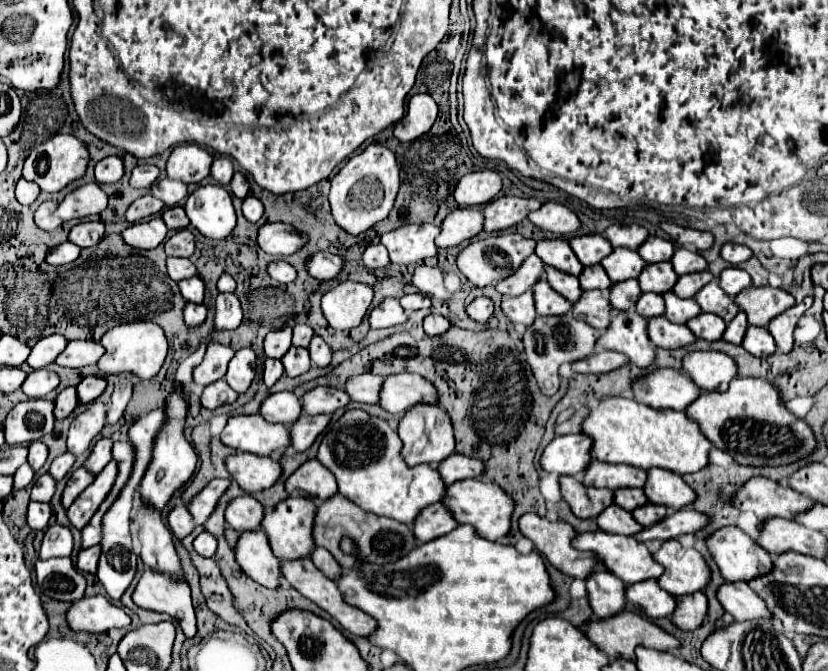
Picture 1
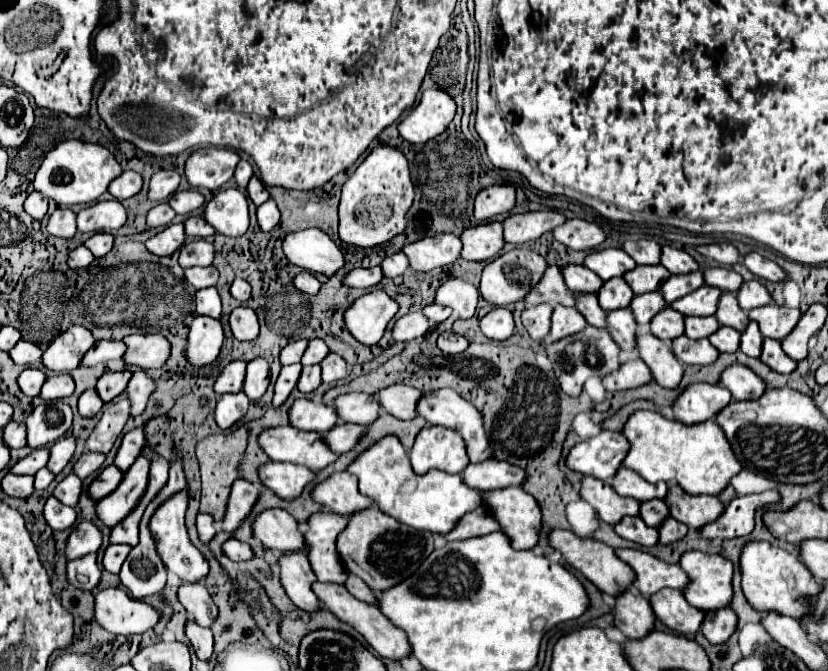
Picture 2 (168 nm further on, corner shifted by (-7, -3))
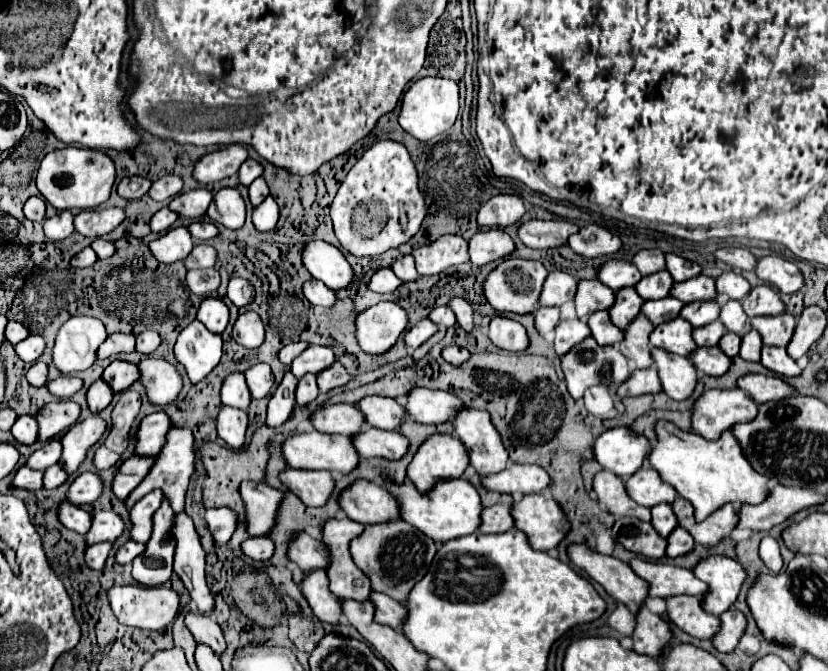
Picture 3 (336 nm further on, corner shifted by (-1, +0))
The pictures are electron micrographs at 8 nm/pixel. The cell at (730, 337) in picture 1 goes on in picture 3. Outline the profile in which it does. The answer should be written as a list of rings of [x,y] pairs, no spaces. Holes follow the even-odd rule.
[[[750,330],[750,334],[746,334],[742,338],[740,356],[750,362],[760,362],[760,350],[762,350],[762,338],[756,330]]]

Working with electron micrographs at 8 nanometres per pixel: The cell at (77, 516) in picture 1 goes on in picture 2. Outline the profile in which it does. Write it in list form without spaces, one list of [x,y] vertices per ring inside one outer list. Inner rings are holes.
[[[136,457],[130,469],[124,471],[120,485],[108,497],[96,501],[96,519],[108,527],[122,521],[144,493],[144,485],[148,485],[148,459]]]

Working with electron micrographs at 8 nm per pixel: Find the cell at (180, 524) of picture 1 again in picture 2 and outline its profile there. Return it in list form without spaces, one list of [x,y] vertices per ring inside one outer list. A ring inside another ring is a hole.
[[[202,513],[196,515],[196,529],[198,529],[198,537],[202,543],[208,543],[216,533],[216,529],[212,527],[212,517],[202,515]]]

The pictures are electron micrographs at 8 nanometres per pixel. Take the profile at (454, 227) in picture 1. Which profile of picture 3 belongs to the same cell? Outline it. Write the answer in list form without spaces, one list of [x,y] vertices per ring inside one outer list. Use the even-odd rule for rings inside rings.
[[[504,230],[478,232],[470,240],[470,262],[474,266],[482,268],[490,262],[504,260],[504,258],[512,256],[514,250],[516,250],[516,244]]]

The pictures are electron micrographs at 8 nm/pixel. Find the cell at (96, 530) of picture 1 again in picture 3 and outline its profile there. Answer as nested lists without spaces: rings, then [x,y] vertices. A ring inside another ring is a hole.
[[[152,490],[150,494],[146,494],[144,498],[140,498],[130,512],[130,520],[132,520],[132,540],[136,542],[148,542],[152,536],[152,516],[154,512],[160,508],[160,496],[164,498],[164,494],[160,490]]]

